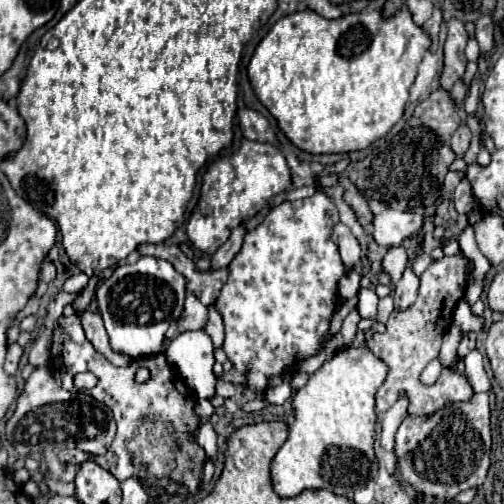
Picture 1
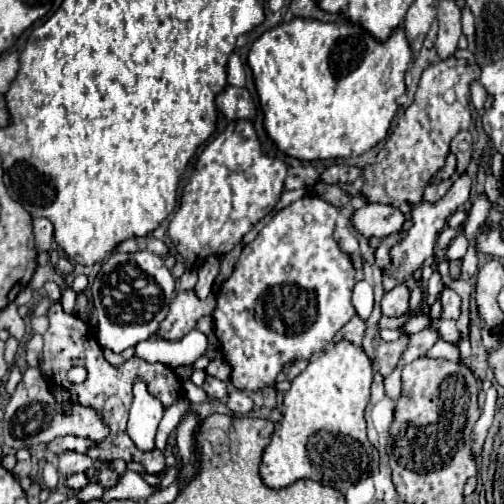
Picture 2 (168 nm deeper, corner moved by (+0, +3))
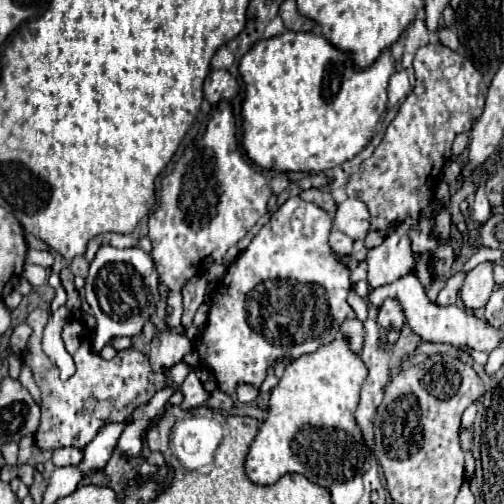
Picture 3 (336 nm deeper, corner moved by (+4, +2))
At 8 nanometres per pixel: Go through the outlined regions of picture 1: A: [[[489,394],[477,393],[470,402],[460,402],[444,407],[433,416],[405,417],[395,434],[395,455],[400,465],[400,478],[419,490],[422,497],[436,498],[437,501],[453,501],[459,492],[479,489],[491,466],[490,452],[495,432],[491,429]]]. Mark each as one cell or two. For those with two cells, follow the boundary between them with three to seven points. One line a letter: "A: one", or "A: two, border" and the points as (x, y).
A: one

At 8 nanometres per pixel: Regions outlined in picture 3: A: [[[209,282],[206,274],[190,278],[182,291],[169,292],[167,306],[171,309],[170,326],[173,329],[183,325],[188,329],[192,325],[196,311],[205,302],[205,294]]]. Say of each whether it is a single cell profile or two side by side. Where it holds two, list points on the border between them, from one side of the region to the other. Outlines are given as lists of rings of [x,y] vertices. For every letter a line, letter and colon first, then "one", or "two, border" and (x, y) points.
A: two, border (181, 291), (182, 307), (181, 323)

